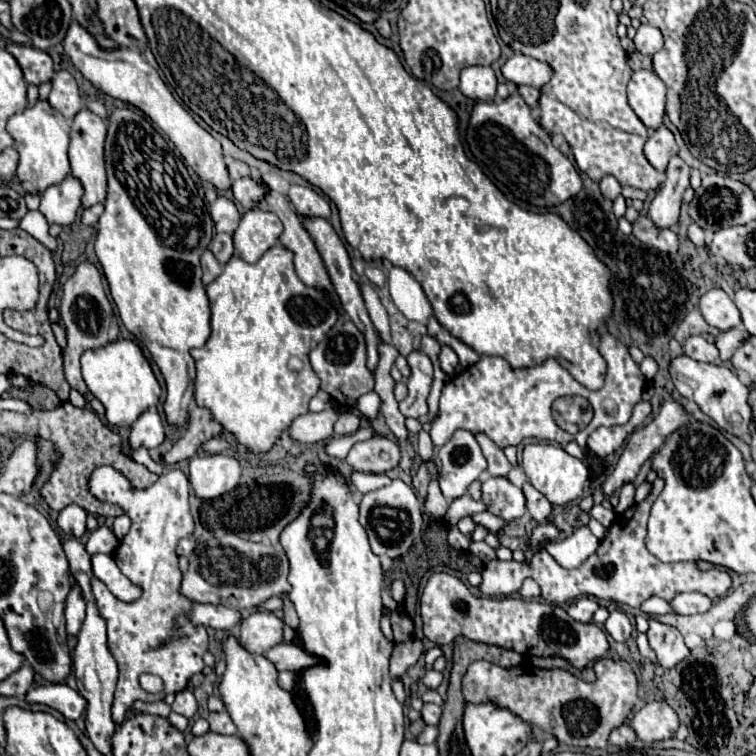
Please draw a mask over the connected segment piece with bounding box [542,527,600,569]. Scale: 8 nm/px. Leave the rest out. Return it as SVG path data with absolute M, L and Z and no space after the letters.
M580 527L564 540L544 541L542 545L550 551L550 555L562 567L574 569L574 567L580 567L598 549L600 541L592 535L592 531L588 527Z

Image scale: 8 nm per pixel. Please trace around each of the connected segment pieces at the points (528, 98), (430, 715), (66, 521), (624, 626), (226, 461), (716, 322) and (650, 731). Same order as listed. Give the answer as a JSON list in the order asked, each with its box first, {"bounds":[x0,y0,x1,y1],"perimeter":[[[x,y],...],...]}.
[{"bounds":[520,87,540,109],"perimeter":[[[520,87],[520,95],[524,97],[524,101],[532,107],[532,109],[538,109],[538,101],[540,101],[540,91],[536,87]]]},{"bounds":[422,703,442,725],"perimeter":[[[424,703],[424,707],[422,707],[422,719],[428,725],[436,725],[440,721],[440,715],[442,715],[442,707],[440,705],[436,705],[436,703]]]},{"bounds":[58,505,86,537],"perimeter":[[[68,505],[58,515],[58,527],[74,537],[82,537],[86,533],[86,511],[78,505]]]},{"bounds":[604,609,632,643],"perimeter":[[[618,609],[610,613],[610,617],[606,619],[604,627],[606,627],[606,631],[610,633],[610,637],[612,637],[614,641],[618,641],[618,643],[624,643],[624,641],[630,637],[630,631],[632,631],[630,619],[626,617],[626,613],[622,613],[622,611],[618,611]]]},{"bounds":[190,455,242,499],"perimeter":[[[196,455],[190,459],[190,485],[198,499],[216,499],[238,485],[242,467],[228,455]]]},{"bounds":[700,289,742,331],"perimeter":[[[710,289],[700,297],[700,311],[706,323],[720,331],[728,331],[742,325],[738,307],[722,289]]]},{"bounds":[632,701,678,741],"perimeter":[[[652,701],[646,703],[634,717],[632,729],[636,737],[642,741],[662,741],[674,737],[678,729],[678,715],[666,701]]]}]

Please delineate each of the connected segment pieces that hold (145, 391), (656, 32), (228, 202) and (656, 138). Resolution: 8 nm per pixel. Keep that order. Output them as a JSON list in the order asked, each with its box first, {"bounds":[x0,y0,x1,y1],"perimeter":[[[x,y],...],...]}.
[{"bounds":[82,339,162,427],"perimeter":[[[118,339],[104,345],[102,349],[86,351],[82,355],[82,377],[90,393],[104,403],[108,423],[116,427],[132,425],[140,417],[140,413],[158,405],[162,393],[158,379],[152,373],[150,361],[134,339]]]},{"bounds":[634,25,664,57],"perimeter":[[[640,25],[636,37],[634,37],[634,45],[636,51],[642,55],[652,57],[652,53],[658,53],[664,45],[664,37],[660,33],[660,29],[652,27],[652,25]]]},{"bounds":[210,195,240,235],"perimeter":[[[222,195],[210,205],[210,215],[212,215],[214,227],[218,233],[232,235],[240,221],[240,213],[238,213],[234,201],[228,197],[222,197]]]},{"bounds":[644,125,678,171],"perimeter":[[[660,125],[656,131],[652,131],[644,145],[646,159],[658,171],[666,171],[670,157],[676,153],[678,153],[678,145],[674,141],[674,135],[666,129],[666,125]]]}]

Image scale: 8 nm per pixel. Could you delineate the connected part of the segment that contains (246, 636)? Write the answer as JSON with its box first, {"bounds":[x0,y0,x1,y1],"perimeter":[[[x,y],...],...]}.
{"bounds":[240,611,282,655],"perimeter":[[[258,611],[240,623],[240,645],[250,653],[264,655],[274,645],[282,643],[282,619],[270,611]]]}

